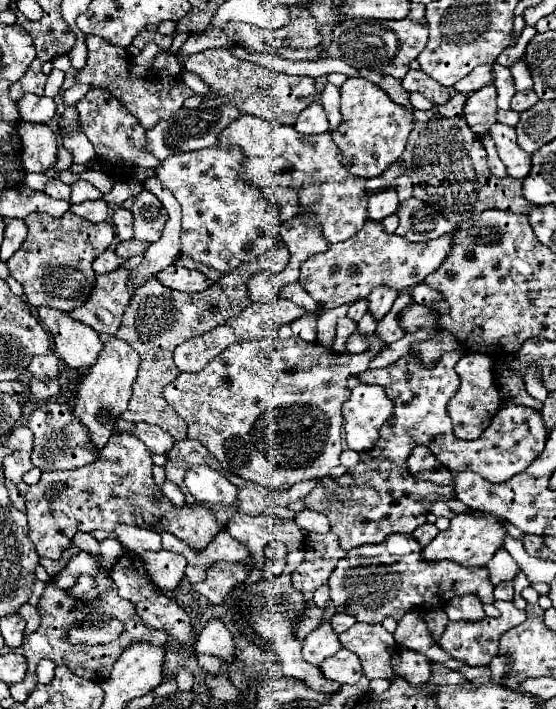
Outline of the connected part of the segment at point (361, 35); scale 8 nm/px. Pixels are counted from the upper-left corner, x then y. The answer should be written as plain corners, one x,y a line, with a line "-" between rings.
419,3
411,5
411,11
401,21
377,21
377,19
349,19
345,17
333,31
333,39
329,47
313,47
307,51
293,51
281,49
281,55
291,61
299,59
323,59
323,57
337,57
349,63
355,69
371,69
375,73
403,77
409,71
409,63
417,59
417,55
427,45
427,23
425,23
425,7

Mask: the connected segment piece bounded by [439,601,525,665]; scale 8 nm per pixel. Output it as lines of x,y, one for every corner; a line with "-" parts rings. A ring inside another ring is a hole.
497,601
497,609
501,611
501,617
499,619
491,619
491,617
485,617
483,621
477,621
477,623
471,623
471,621
449,621
445,633
443,633
443,639
439,639
439,647
443,651
447,651
451,657
467,663
467,665
489,665
491,659
497,655
497,645
499,645
499,637
517,627
519,623
525,621
525,611
523,609
517,609
513,605
513,601

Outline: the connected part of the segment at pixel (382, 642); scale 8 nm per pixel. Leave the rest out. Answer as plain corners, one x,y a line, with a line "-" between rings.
355,623
349,631
339,635
341,647
357,653
363,665
363,673
369,679
393,677
391,657
397,651
397,643
389,631
381,625
363,625

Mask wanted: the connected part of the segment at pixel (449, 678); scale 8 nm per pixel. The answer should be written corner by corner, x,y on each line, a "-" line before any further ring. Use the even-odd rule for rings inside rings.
431,663
433,665
433,675
431,675
431,679
429,679
429,683
431,685
463,685
465,683
465,677
461,675
461,673
457,673
457,671
453,671
453,669
447,669
447,667
443,667
441,663

